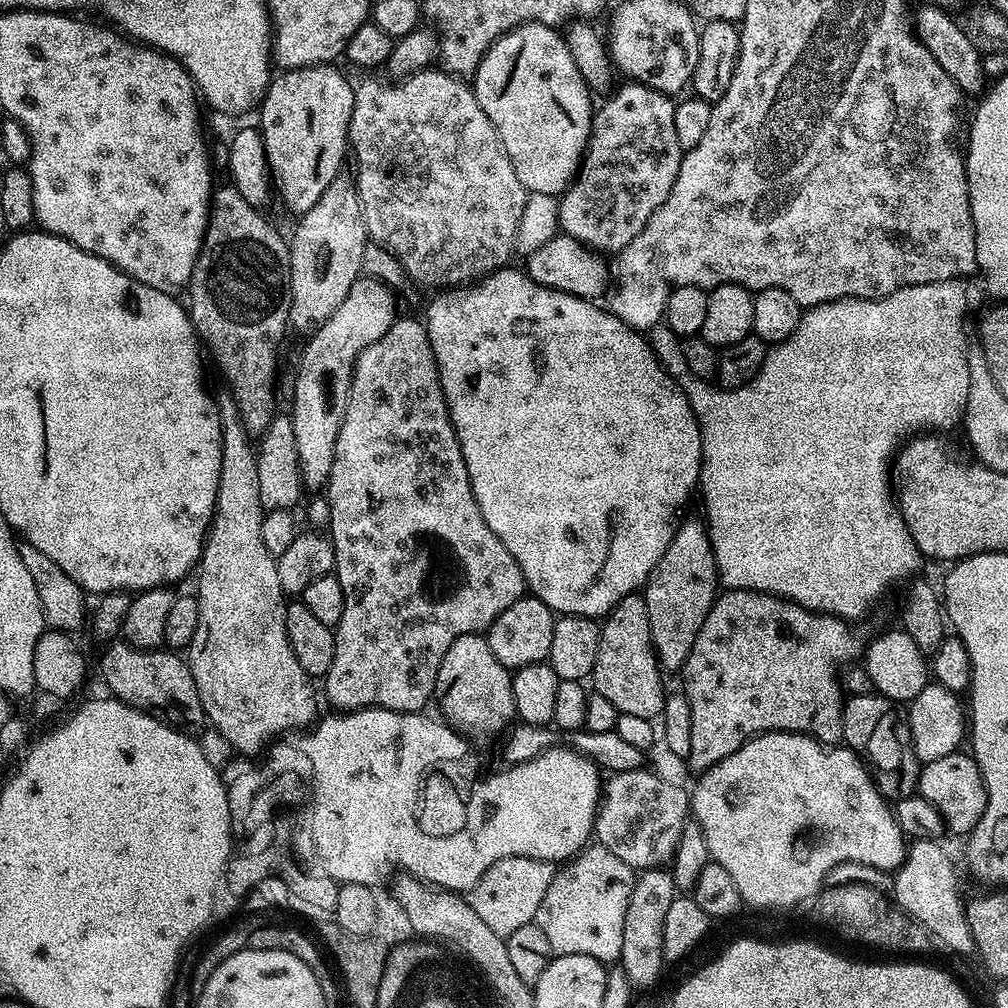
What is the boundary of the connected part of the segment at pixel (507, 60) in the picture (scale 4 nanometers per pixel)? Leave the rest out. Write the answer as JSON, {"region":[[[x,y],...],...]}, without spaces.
{"region":[[[551,24],[511,28],[484,51],[475,80],[478,102],[518,174],[518,182],[529,194],[559,197],[580,170],[594,115],[593,97],[565,37]]]}

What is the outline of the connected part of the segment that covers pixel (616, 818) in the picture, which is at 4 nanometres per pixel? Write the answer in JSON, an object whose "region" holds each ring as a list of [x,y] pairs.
{"region":[[[648,771],[617,772],[609,775],[602,788],[602,799],[594,825],[594,836],[598,843],[618,858],[622,858],[622,862],[626,862],[633,870],[647,870],[667,865],[676,852],[678,842],[682,838],[682,830],[690,816],[689,793]]]}

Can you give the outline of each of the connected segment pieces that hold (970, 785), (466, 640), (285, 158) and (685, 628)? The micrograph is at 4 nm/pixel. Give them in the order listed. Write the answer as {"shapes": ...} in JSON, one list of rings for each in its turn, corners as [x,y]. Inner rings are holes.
{"shapes":[[[[964,750],[946,754],[934,762],[923,765],[920,769],[918,794],[942,814],[947,831],[971,833],[982,818],[988,805],[988,795],[984,785],[984,775],[976,765],[976,757]],[[965,752],[965,753],[964,753]]],[[[480,634],[459,636],[457,640],[450,642],[450,648],[442,658],[442,666],[438,666],[436,692],[438,700],[440,696],[439,715],[468,738],[496,736],[500,731],[503,733],[516,716],[512,672],[504,668],[498,658],[494,658],[487,639]]],[[[315,64],[309,68],[290,68],[281,71],[279,74],[271,77],[268,89],[264,91],[264,98],[258,105],[260,111],[260,124],[258,123],[258,131],[260,137],[264,139],[264,149],[266,150],[266,158],[268,163],[266,165],[267,171],[276,175],[276,192],[280,195],[280,200],[295,214],[302,214],[306,210],[310,210],[310,206],[314,206],[314,202],[318,202],[318,198],[322,198],[322,190],[326,190],[326,186],[330,186],[330,182],[336,176],[341,175],[344,164],[344,156],[346,160],[346,153],[349,151],[350,145],[348,142],[348,127],[350,126],[350,118],[354,110],[354,84],[353,81],[348,81],[342,73],[336,69],[332,64]]],[[[682,524],[673,531],[666,554],[662,554],[642,589],[652,635],[652,651],[665,673],[679,673],[683,669],[694,646],[694,638],[698,638],[698,630],[702,630],[702,622],[718,595],[716,559],[705,525]]]]}

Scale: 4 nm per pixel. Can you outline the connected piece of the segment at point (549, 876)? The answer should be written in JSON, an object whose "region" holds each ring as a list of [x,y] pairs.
{"region":[[[525,856],[499,859],[487,868],[479,882],[469,891],[469,904],[492,933],[507,938],[519,926],[535,919],[538,906],[541,905],[555,873],[555,867],[549,861],[528,859]]]}

